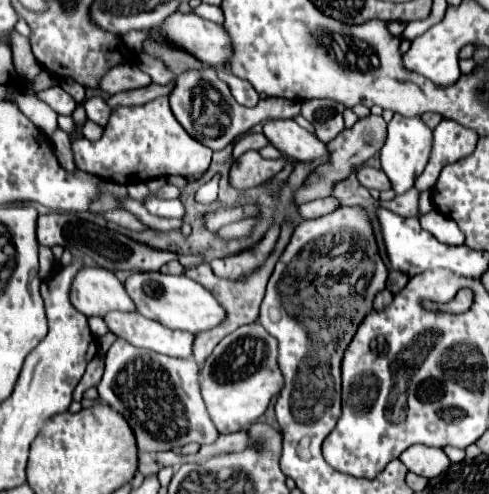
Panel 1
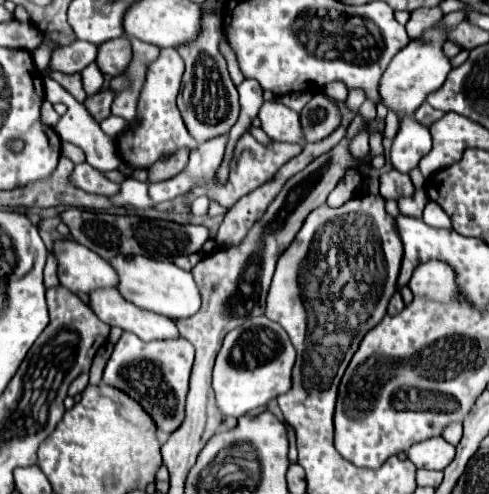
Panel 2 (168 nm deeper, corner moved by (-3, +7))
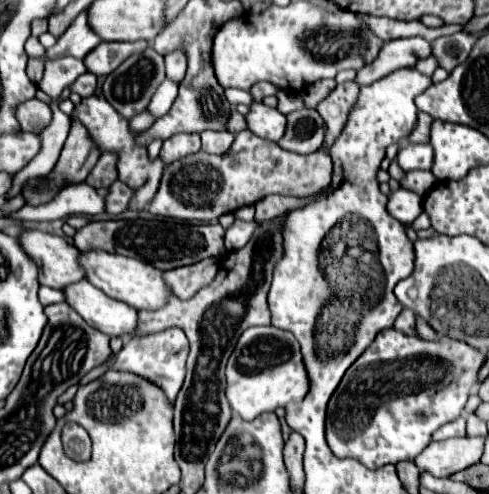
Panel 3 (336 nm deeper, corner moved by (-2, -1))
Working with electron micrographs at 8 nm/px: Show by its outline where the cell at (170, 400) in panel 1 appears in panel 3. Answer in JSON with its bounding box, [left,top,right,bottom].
[113,328,189,402]

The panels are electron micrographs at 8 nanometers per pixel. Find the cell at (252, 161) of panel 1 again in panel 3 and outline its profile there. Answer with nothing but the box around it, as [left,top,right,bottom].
[149,130,333,222]

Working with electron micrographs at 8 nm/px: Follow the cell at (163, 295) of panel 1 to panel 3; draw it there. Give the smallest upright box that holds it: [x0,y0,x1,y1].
[79,250,171,310]

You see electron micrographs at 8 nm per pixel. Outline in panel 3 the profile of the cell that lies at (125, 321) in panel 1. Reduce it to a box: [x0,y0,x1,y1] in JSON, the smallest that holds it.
[63,278,137,336]

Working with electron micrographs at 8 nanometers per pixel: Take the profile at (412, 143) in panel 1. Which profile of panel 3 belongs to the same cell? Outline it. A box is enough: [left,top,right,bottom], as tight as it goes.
[397,144,433,170]

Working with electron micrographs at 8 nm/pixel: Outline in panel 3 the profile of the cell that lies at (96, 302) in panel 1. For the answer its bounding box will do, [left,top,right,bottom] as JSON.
[19,230,85,290]

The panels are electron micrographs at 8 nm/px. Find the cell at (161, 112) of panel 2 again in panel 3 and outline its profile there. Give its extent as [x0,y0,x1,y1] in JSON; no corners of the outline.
[165,48,187,82]

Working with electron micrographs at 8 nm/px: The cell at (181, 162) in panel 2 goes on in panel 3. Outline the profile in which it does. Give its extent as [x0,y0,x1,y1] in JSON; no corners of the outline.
[159,134,201,164]

